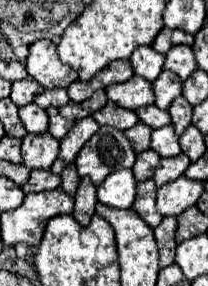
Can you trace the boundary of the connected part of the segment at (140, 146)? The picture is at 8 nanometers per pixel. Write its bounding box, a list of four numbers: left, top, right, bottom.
[123,122,153,154]

